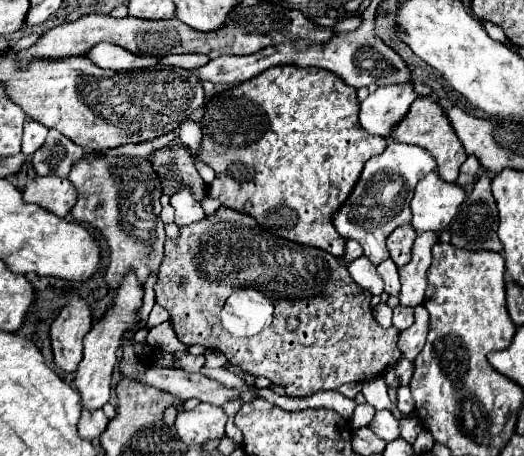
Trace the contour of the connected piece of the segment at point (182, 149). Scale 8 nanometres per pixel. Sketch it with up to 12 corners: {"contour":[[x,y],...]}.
{"contour":[[180,141],[154,151],[148,161],[164,195],[190,185],[198,203],[208,185],[194,155]]}

